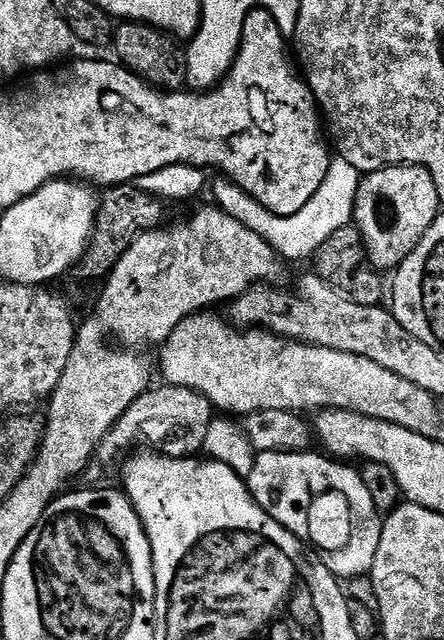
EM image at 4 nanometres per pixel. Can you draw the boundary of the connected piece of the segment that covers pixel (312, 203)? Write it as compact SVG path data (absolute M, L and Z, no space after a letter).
M336 156L325 175L325 183L321 183L317 195L313 195L313 199L309 199L309 203L305 203L305 207L301 207L297 215L288 217L273 215L273 211L261 207L257 199L250 197L236 181L230 179L219 179L216 185L214 182L210 186L209 193L215 196L213 201L218 208L225 210L233 219L237 219L237 223L257 231L257 235L261 235L261 239L268 241L284 262L310 262L321 247L321 243L325 243L325 239L329 239L333 231L341 231L341 227L352 224L360 180L359 169L353 167L353 163L349 163L344 157Z

